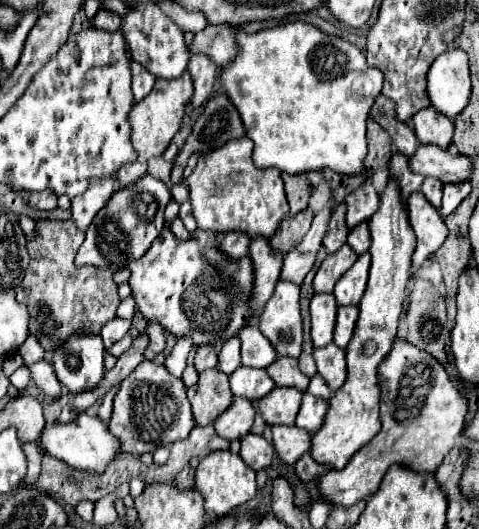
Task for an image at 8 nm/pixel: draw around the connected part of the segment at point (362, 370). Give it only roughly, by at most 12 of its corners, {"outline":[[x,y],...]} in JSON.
{"outline":[[396,185],[368,219],[370,277],[348,377],[312,435],[342,469],[380,429],[378,365],[406,309],[416,237]]}

